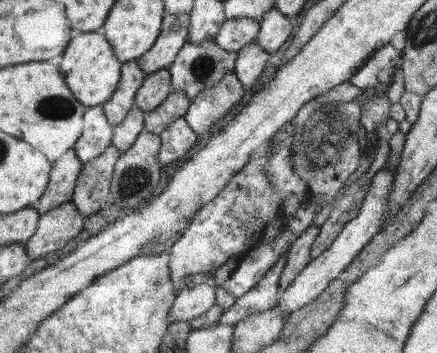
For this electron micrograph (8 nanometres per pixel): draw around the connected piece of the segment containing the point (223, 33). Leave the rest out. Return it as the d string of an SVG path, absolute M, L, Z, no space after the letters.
M247 16L231 18L223 22L214 39L219 47L229 52L237 52L251 41L255 41L259 30L260 25L257 19Z

